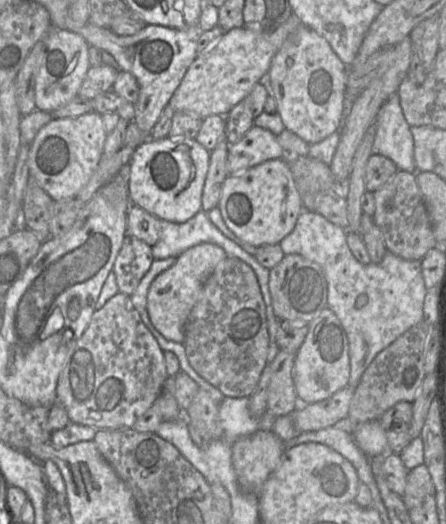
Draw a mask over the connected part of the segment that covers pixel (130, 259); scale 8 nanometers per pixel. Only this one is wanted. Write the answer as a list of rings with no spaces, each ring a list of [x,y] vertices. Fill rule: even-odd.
[[[126,235],[113,266],[119,292],[131,295],[150,269],[153,260],[150,245]]]

